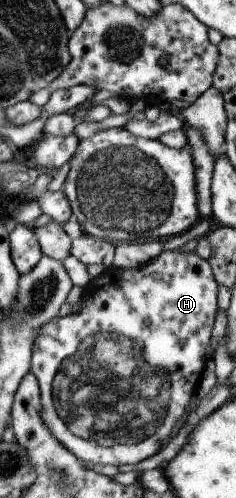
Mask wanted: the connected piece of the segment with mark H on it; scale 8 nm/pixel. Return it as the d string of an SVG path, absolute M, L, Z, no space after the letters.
M178 249L161 252L160 256L140 268L113 270L113 276L107 276L105 272L84 287L82 298L84 302L80 312L57 317L41 329L32 354L31 374L36 376L41 391L39 416L53 438L56 438L80 461L89 462L91 465L134 466L162 450L163 441L170 438L173 427L186 414L191 398L198 393L204 366L208 360L206 348L210 345L212 326L218 311L218 284L207 260L196 256L196 252L180 252Z

